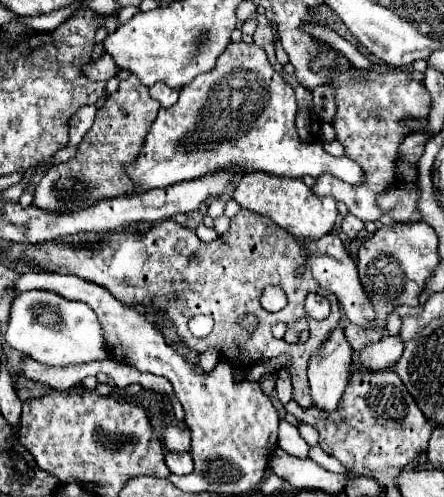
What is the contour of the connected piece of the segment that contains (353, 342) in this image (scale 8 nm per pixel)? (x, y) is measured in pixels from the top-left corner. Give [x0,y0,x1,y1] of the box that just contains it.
[344,322,384,352]

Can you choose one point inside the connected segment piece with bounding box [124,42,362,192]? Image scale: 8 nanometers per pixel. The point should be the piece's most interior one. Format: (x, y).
(250, 109)

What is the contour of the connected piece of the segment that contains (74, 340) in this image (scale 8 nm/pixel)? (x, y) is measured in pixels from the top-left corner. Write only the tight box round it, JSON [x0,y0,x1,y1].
[6,290,114,368]

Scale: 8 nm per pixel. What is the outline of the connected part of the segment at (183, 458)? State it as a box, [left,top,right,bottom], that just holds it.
[166,452,194,474]

